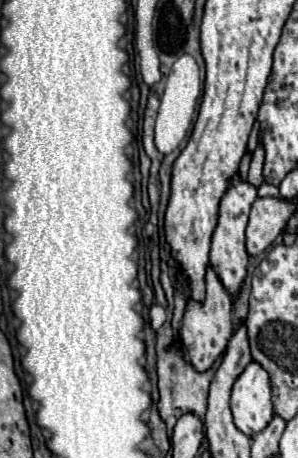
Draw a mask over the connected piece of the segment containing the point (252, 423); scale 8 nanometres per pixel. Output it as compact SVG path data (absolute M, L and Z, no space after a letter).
M250 361L250 365L236 379L230 407L236 427L248 437L260 433L270 423L274 417L272 387L270 377L260 363Z

